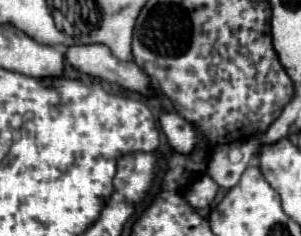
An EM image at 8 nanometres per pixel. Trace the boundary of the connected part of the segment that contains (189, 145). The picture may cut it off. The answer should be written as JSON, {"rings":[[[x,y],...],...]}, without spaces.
{"rings":[[[162,110],[160,112],[160,126],[162,126],[162,132],[164,132],[168,144],[178,154],[188,156],[200,146],[200,140],[196,138],[194,128],[182,116]]]}

